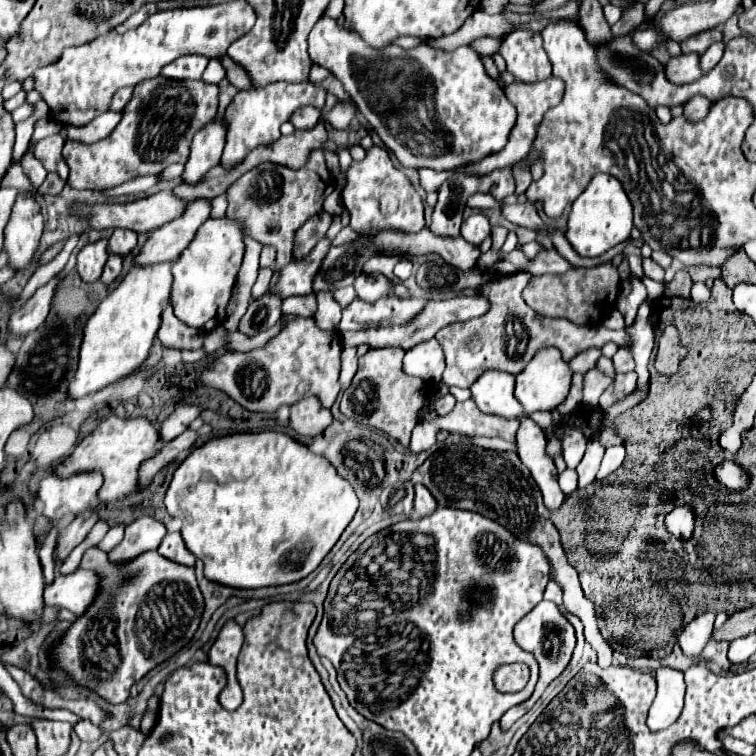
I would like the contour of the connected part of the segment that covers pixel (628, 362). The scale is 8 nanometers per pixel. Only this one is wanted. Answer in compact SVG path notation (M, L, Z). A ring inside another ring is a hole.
M619 349L613 355L613 365L615 365L617 373L627 373L627 371L633 371L633 367L635 367L633 357L631 357L631 353L627 349Z

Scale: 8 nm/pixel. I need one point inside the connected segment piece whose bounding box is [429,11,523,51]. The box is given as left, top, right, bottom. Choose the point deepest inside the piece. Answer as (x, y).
(480, 25)

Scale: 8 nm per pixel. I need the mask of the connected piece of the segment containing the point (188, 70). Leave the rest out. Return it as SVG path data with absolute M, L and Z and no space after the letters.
M183 55L179 59L175 59L175 63L169 63L167 67L163 67L161 75L165 75L167 79L201 79L205 67L207 67L209 59L203 59L203 55Z

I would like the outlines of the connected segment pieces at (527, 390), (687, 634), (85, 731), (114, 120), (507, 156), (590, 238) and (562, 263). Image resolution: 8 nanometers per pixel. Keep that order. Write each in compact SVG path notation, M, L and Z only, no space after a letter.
M543 347L535 353L535 359L531 359L531 363L527 363L527 367L519 375L515 375L515 379L517 379L515 397L527 413L543 411L543 409L553 411L567 397L571 383L571 369L565 363L565 359L559 355L559 351L555 351L555 347Z
M703 613L703 615L697 615L685 627L685 631L679 637L679 645L687 657L701 655L701 651L705 649L705 645L711 639L713 623L715 623L715 613Z
M81 719L75 725L75 733L79 735L81 741L93 741L93 739L97 739L101 735L101 731L93 723L87 723L87 719Z
M107 111L107 113L99 115L99 117L95 117L91 123L87 123L87 127L61 127L61 135L65 139L95 143L99 139L105 139L115 129L119 119L121 119L121 113Z
M551 75L551 77L547 77L545 81L539 81L539 83L513 81L511 85L505 85L503 91L505 91L507 99L509 99L509 101L515 105L515 109L517 109L517 123L515 123L515 127L513 127L513 131L511 131L511 135L509 135L507 145L503 147L503 151L493 153L493 155L487 155L487 157L483 157L479 163L473 163L473 165L471 165L473 173L479 173L479 175L485 175L487 171L493 171L493 169L497 169L497 167L507 167L507 165L511 167L513 163L517 163L519 159L523 159L523 157L531 151L533 141L535 141L535 135L537 135L537 129L539 129L539 123L543 121L543 115L545 115L551 107L555 107L557 103L561 103L565 87L563 87L563 81L561 81L559 77Z
M597 173L587 189L575 199L573 209L569 213L567 223L567 241L575 247L575 251L583 257L597 257L611 249L613 245L629 239L633 229L633 207L627 199L627 193L623 191L623 185L619 179L607 173Z
M555 249L541 251L527 267L525 271L531 275L565 275L569 269L575 269L565 257L561 257Z

